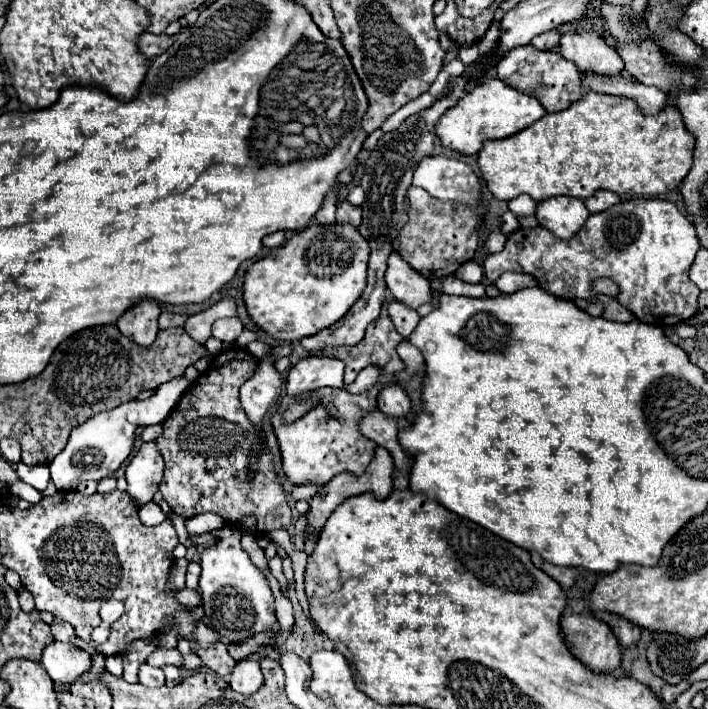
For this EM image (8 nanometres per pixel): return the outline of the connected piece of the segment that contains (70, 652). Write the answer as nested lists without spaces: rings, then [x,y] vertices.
[[[53,641],[51,645],[45,647],[41,663],[55,683],[65,683],[65,685],[69,685],[81,673],[91,671],[93,667],[91,655],[87,651],[61,641]]]

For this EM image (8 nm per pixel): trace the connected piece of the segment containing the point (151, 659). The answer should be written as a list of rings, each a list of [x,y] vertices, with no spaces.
[[[155,649],[147,657],[147,663],[153,667],[163,667],[163,665],[181,667],[181,653],[177,649]]]

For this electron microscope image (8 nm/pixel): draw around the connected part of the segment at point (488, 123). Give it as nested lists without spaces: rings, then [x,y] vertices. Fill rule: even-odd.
[[[487,77],[479,87],[473,87],[469,93],[465,93],[465,97],[461,97],[457,105],[451,107],[437,121],[435,135],[449,151],[457,151],[461,155],[477,155],[481,151],[483,141],[511,137],[513,133],[523,131],[543,115],[545,109],[539,107],[539,101],[535,101],[535,97],[511,89],[497,77]]]

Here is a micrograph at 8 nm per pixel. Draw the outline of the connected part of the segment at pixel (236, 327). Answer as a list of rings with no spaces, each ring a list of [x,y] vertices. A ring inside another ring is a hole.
[[[229,317],[229,319],[219,319],[213,325],[213,337],[217,337],[223,343],[233,343],[243,331],[243,323],[239,317]]]

